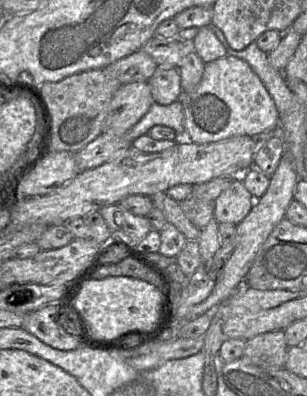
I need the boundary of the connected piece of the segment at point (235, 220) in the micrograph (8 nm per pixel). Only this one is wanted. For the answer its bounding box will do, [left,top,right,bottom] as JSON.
[214,177,255,226]

